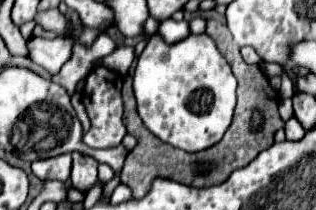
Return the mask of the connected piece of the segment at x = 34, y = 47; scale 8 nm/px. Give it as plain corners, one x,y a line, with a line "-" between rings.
31,38
29,40
29,58
45,68
49,74
57,74
61,66
71,58
73,40
71,38

